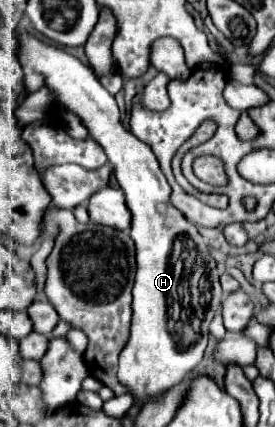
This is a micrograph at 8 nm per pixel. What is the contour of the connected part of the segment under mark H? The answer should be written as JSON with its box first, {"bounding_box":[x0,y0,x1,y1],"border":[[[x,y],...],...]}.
{"bounding_box":[19,35,223,405],"border":[[[23,35],[19,39],[19,45],[21,45],[19,49],[21,65],[31,67],[33,71],[41,73],[45,77],[45,87],[57,93],[57,103],[73,111],[89,129],[89,135],[105,149],[109,163],[115,167],[115,177],[125,193],[127,207],[133,213],[131,237],[137,247],[137,277],[135,277],[135,287],[133,287],[131,337],[119,355],[119,381],[129,387],[129,393],[139,399],[139,405],[145,405],[149,397],[171,389],[171,385],[177,385],[179,381],[183,381],[201,363],[203,351],[207,347],[209,323],[215,317],[217,309],[221,307],[221,299],[223,299],[217,263],[209,251],[209,245],[197,231],[197,227],[191,221],[187,221],[187,217],[183,217],[183,213],[175,209],[175,205],[171,205],[169,201],[171,187],[167,179],[163,177],[153,151],[149,149],[149,145],[135,139],[133,133],[129,133],[121,125],[115,97],[99,83],[99,77],[73,55],[65,53],[63,49],[55,45],[41,43],[39,39],[31,35]]]}

